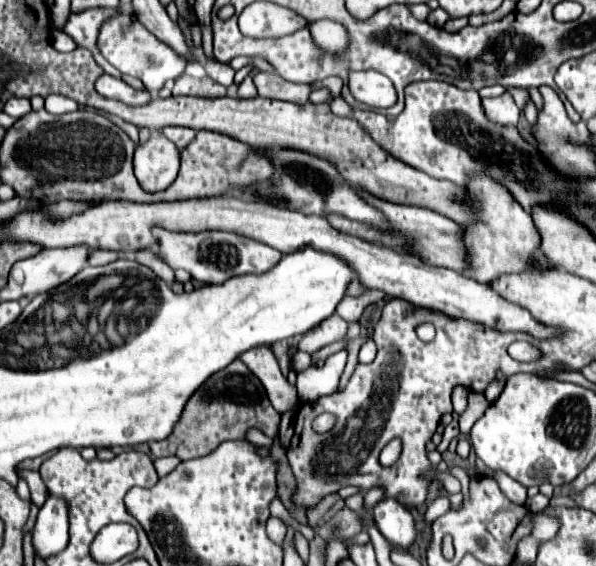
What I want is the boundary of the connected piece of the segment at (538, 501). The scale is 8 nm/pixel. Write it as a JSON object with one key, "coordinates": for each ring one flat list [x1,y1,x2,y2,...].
{"coordinates":[[538,493,537,495,533,496,533,498,528,498,526,501,526,506,531,510,533,513,541,513,548,505,550,499,547,496]]}

